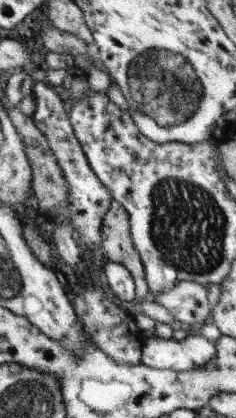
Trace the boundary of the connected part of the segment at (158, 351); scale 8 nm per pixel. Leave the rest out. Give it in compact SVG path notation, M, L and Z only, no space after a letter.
M188 333L187 337L180 341L158 336L145 338L141 362L150 368L184 372L204 368L214 356L216 343L199 333Z

